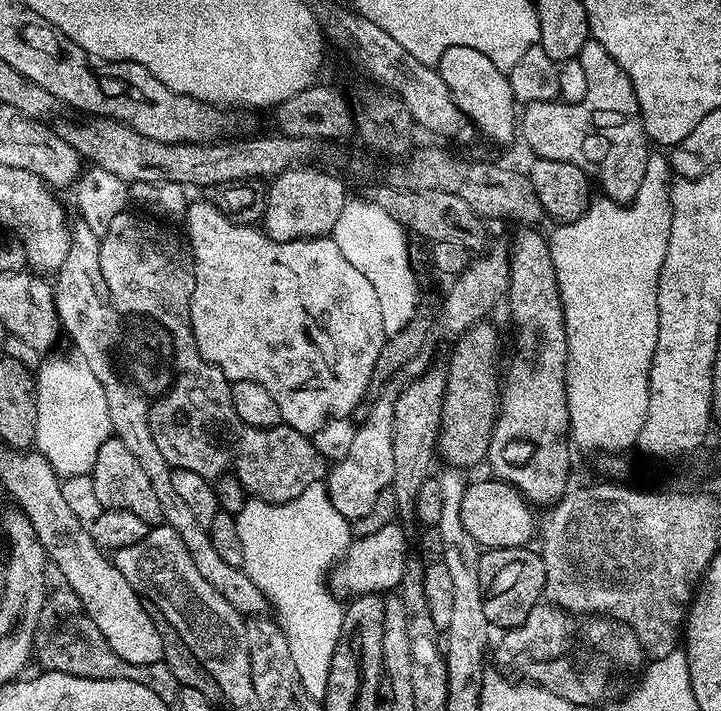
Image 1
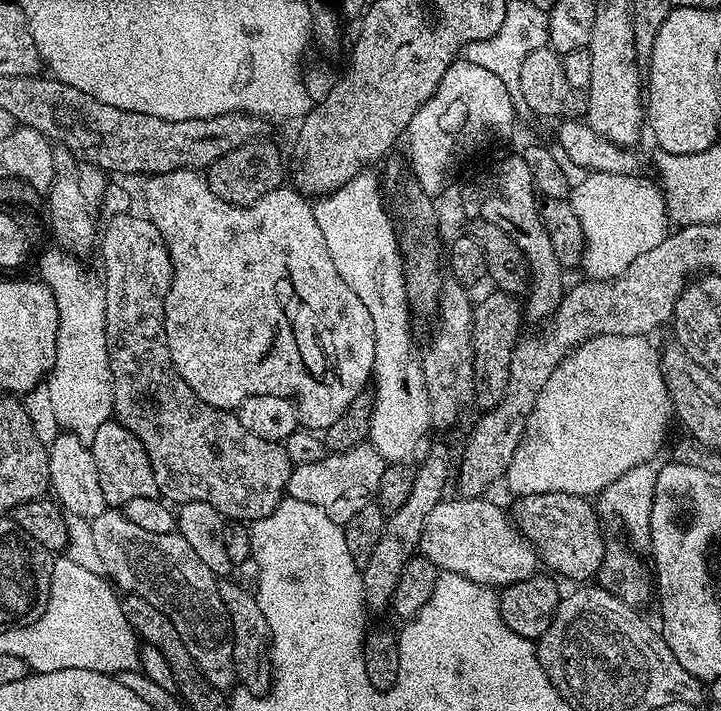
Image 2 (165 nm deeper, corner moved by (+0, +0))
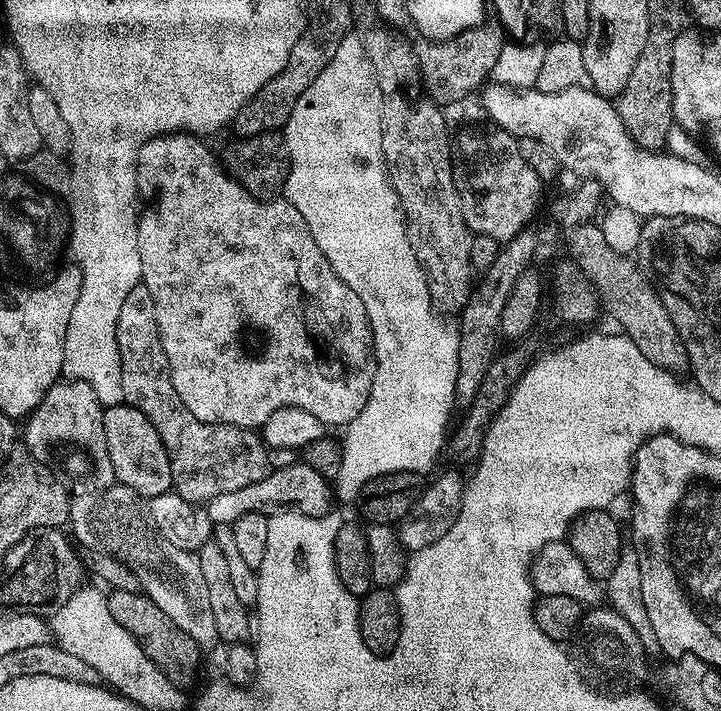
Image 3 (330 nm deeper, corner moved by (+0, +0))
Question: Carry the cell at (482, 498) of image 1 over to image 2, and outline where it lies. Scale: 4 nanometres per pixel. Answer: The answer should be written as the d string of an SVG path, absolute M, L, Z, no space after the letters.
M538 492L521 496L515 502L515 527L536 547L545 569L553 568L548 570L561 572L568 580L576 580L572 582L588 582L591 576L592 579L599 577L606 535L600 529L601 513L591 499L571 496L568 492Z

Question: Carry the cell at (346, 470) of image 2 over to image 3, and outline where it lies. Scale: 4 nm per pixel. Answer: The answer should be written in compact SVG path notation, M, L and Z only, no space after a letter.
M303 462L290 466L272 468L262 482L250 482L250 486L242 486L242 490L226 490L218 494L218 498L208 501L207 516L213 525L233 524L242 514L262 514L263 516L277 516L282 510L301 512L307 516L327 516L333 511L333 485L318 470L314 470Z

